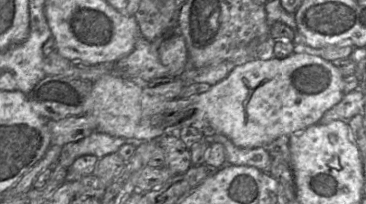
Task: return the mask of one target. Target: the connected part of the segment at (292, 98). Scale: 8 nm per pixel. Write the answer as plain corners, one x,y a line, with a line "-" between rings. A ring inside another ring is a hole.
299,52
293,53
292,55
284,59
278,59
276,57
273,57
271,59
262,60
256,58
245,62
244,64
237,65
226,78
216,83
215,85
210,86
202,93
190,96
188,98
169,99
158,95
150,94
143,87
129,79
127,76
106,74
101,78
97,79
96,81
92,82
90,92
91,108
88,114
93,115
96,119
96,131
103,132
115,137
135,138
139,140
158,140
158,138
161,136
169,135
179,137
179,133
183,128
192,125
197,120
206,120
213,129
215,129
218,133
225,135
235,145
243,148
256,148
266,147
279,137
290,137
291,135
303,131
306,128
318,123
326,111
328,111
330,108
340,102
344,94
344,76
340,73
339,69
332,62
320,56
310,54
308,52

